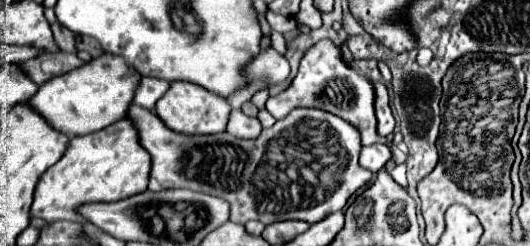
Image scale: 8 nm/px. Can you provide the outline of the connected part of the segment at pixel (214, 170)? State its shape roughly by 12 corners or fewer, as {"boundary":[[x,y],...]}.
{"boundary":[[132,105],[148,189],[312,225],[372,179],[358,129],[294,109],[252,141]]}

